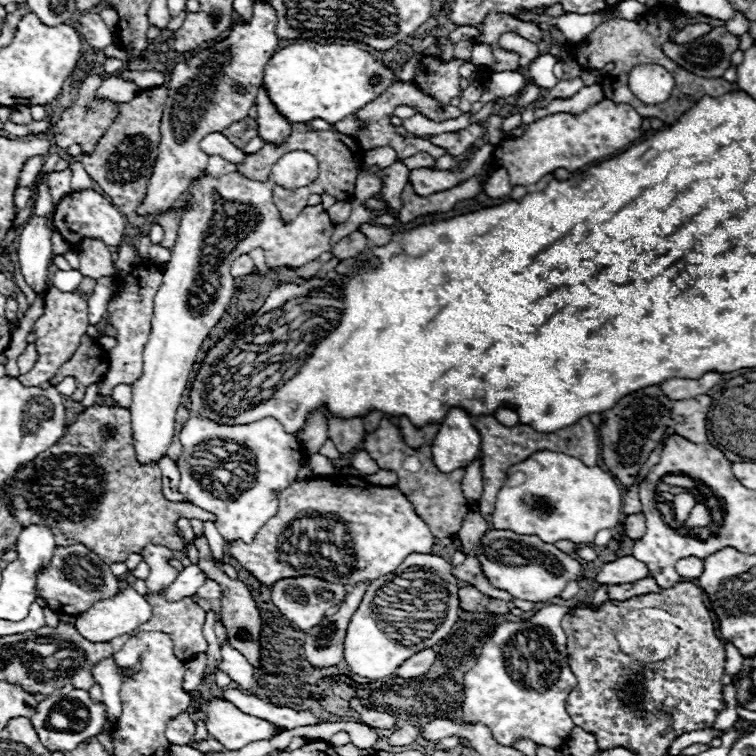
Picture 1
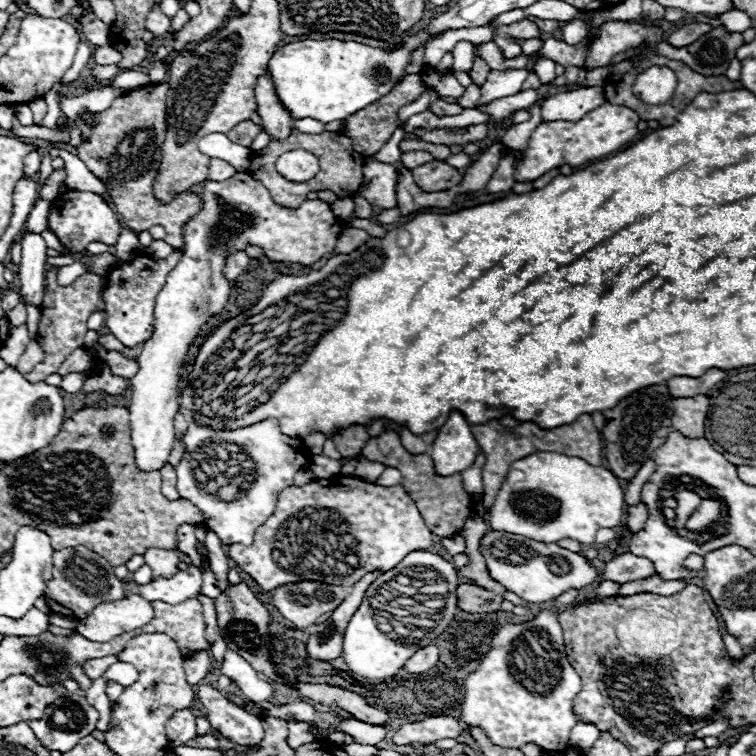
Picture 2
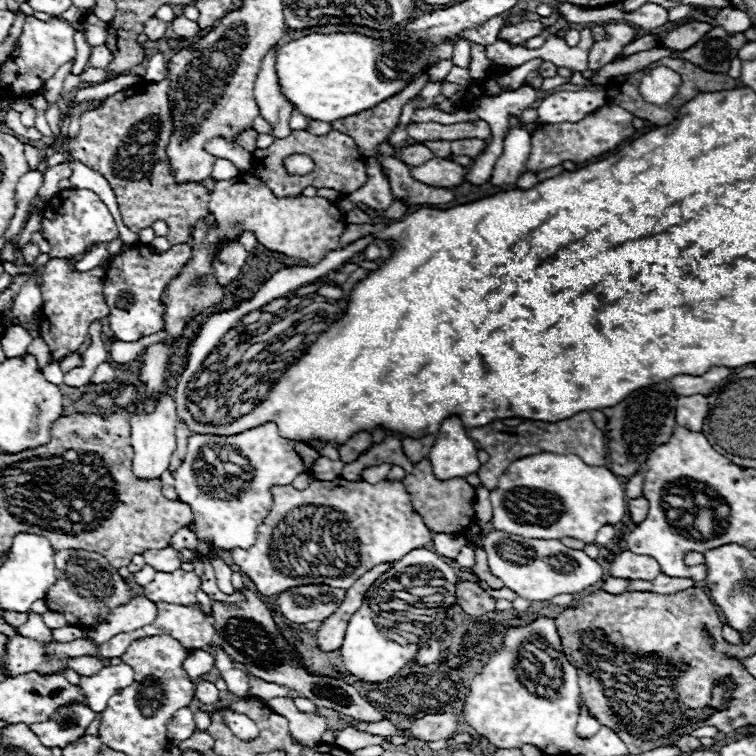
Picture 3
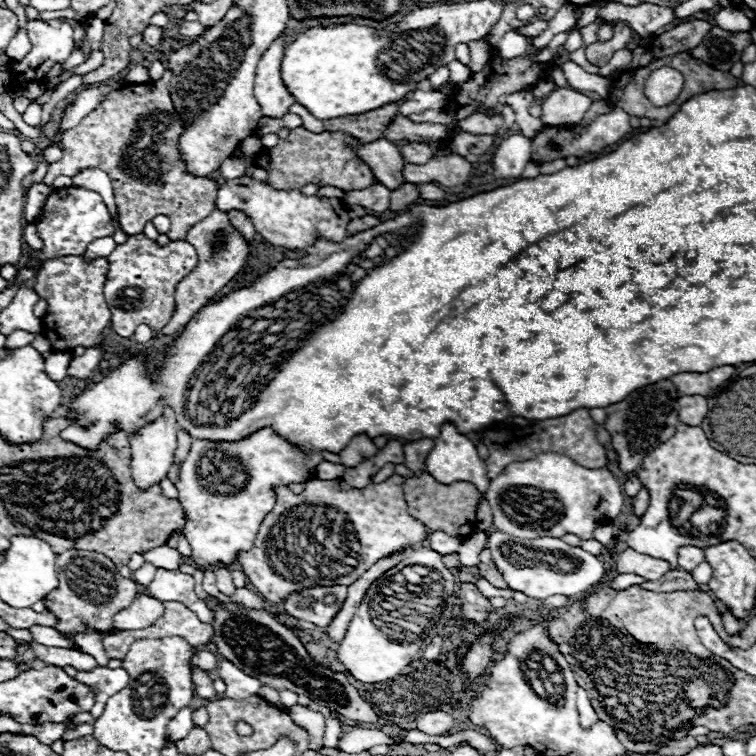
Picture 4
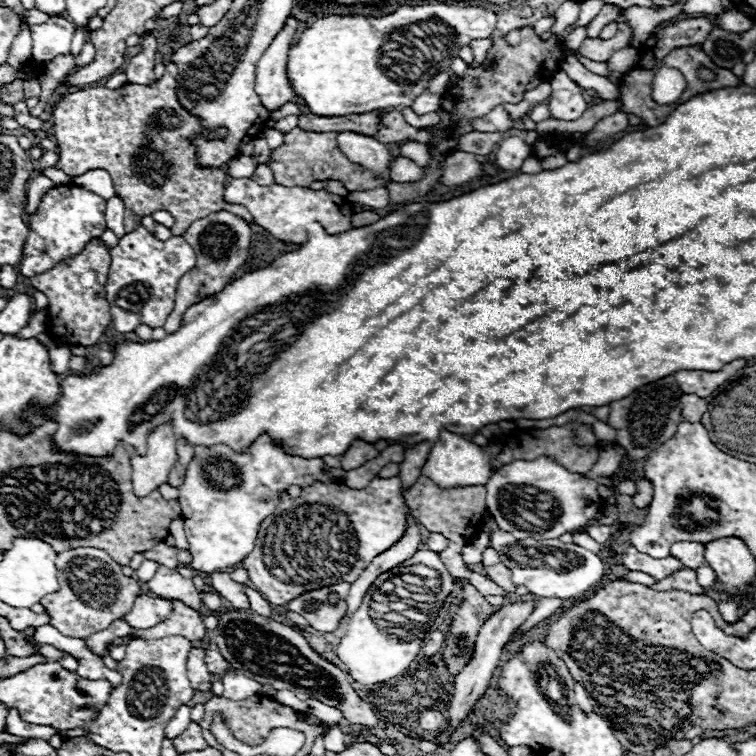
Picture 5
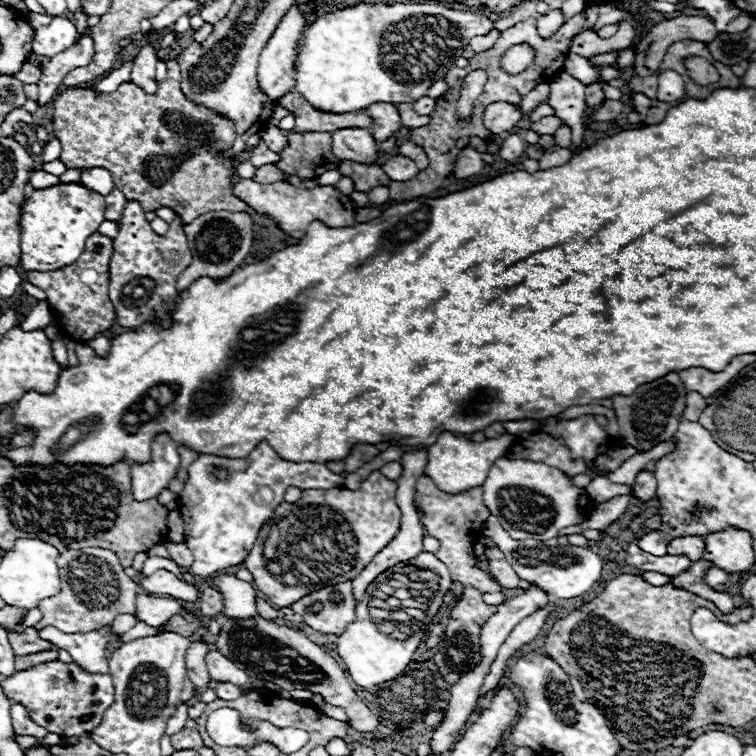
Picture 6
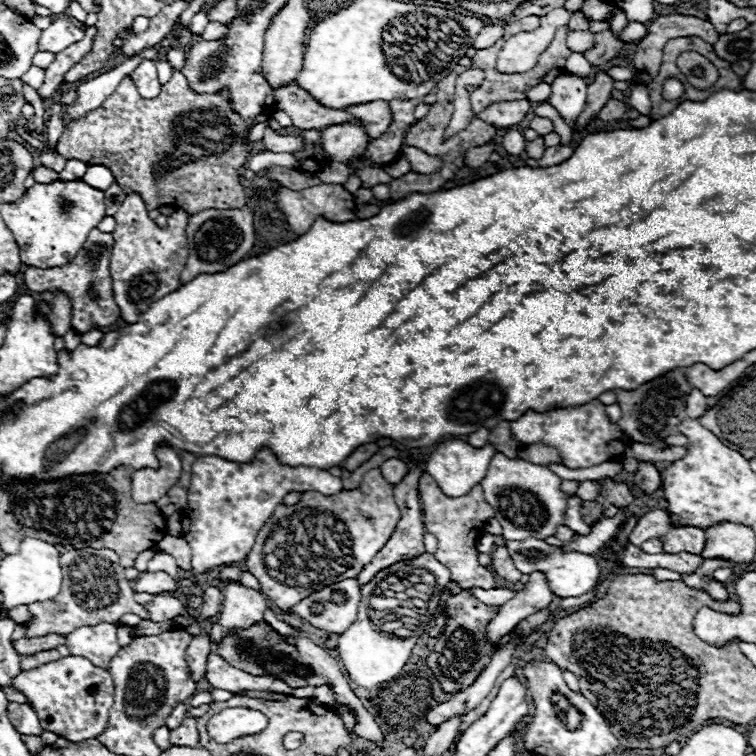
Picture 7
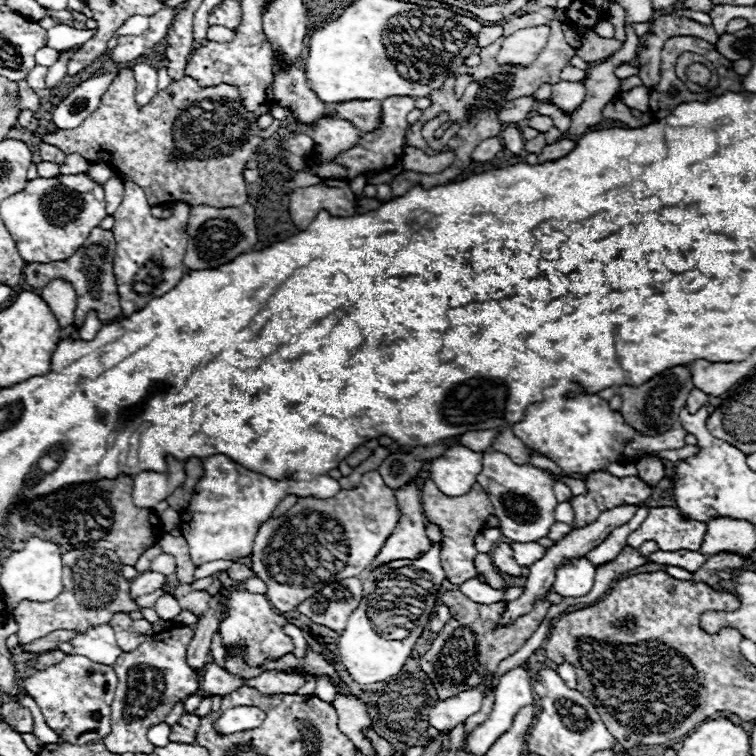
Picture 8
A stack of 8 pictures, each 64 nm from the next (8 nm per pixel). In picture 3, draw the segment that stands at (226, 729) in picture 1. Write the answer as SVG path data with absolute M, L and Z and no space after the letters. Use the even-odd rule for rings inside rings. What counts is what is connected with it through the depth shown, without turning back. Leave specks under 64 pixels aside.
M200 680L198 686L196 686L196 698L204 704L216 704L220 698L218 698L218 690L212 682L208 680ZM226 712L226 722L232 730L234 736L238 736L240 740L252 740L258 736L258 728L256 724L244 716L244 714L234 714L234 712Z

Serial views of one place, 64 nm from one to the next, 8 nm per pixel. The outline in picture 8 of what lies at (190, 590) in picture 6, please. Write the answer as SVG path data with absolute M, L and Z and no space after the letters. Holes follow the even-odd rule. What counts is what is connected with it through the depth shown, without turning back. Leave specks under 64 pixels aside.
M144 572L138 578L130 580L130 588L132 588L132 600L136 600L142 594L150 594L158 588L162 588L166 582L166 576L158 574L158 572Z

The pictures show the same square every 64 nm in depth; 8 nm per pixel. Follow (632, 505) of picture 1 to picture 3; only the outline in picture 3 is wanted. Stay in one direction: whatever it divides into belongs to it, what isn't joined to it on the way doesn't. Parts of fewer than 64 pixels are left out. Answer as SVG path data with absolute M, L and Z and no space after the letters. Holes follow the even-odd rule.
M644 472L634 474L632 480L628 480L628 484L626 484L628 498L638 498L642 494L642 482L644 482Z

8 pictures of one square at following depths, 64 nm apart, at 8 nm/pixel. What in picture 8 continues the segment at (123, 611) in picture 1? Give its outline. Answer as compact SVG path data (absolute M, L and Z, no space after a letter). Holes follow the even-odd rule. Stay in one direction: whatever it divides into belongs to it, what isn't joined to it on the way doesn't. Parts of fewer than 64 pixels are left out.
M160 596L156 606L154 606L154 612L162 618L162 620L172 620L176 618L182 610L178 606L178 602L172 598L172 596Z

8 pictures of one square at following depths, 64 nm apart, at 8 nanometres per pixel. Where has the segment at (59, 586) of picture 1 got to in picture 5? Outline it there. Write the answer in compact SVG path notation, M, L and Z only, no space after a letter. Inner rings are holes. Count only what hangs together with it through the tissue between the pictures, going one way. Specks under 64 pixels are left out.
M76 548L60 552L56 558L60 572L60 590L52 596L44 596L40 604L48 614L48 624L58 628L64 636L86 638L94 632L108 628L116 618L132 610L140 584L134 578L122 574L122 566L116 564L104 550Z

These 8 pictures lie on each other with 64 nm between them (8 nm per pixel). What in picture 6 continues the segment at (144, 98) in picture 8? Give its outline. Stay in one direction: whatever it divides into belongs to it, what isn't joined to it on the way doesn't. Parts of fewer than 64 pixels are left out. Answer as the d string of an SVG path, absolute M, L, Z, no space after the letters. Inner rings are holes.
M146 44L136 54L136 64L134 64L132 74L130 74L130 82L140 84L140 88L144 88L144 92L148 92L148 94L158 92L156 62L158 62L158 58L156 58L156 52L154 52L152 44Z

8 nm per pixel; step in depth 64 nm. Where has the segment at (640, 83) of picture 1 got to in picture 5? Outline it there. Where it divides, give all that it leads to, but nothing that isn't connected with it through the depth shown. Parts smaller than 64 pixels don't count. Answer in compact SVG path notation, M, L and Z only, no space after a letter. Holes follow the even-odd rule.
M658 68L652 86L652 100L656 100L658 104L672 104L682 96L684 88L686 80L676 68Z

